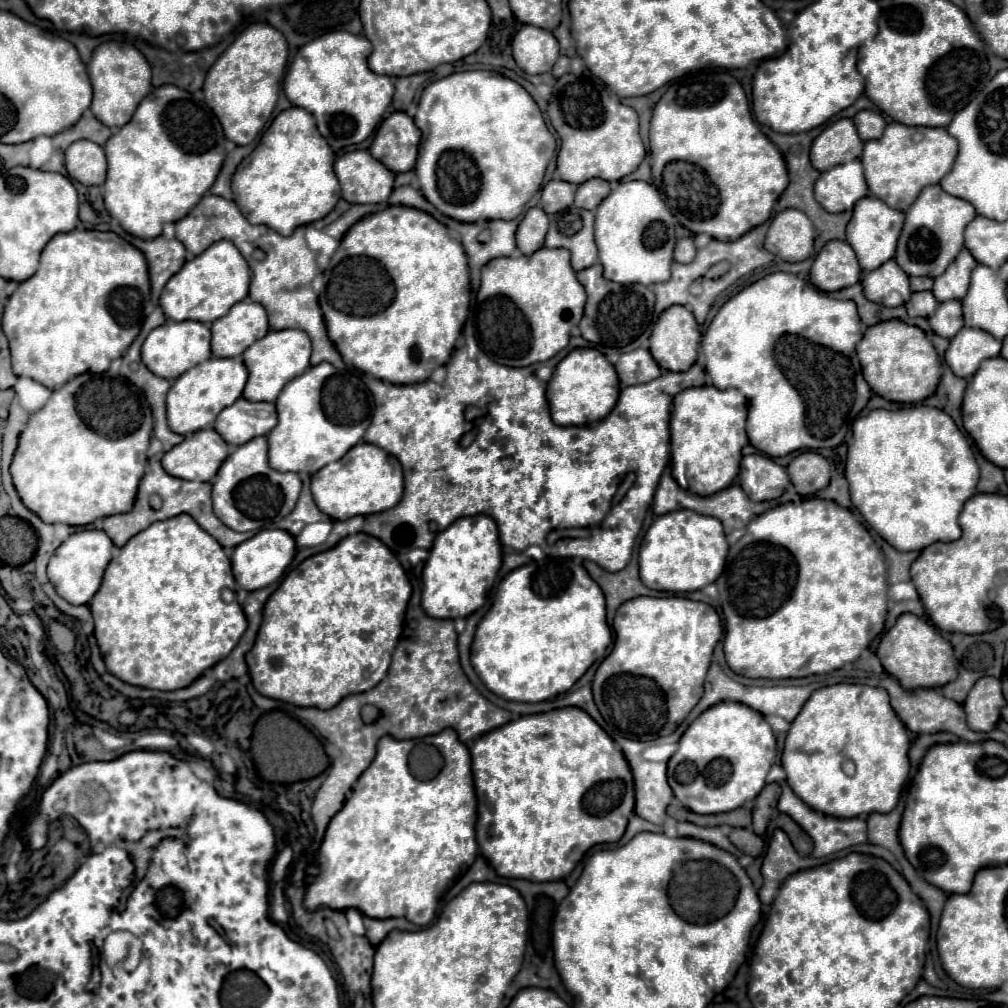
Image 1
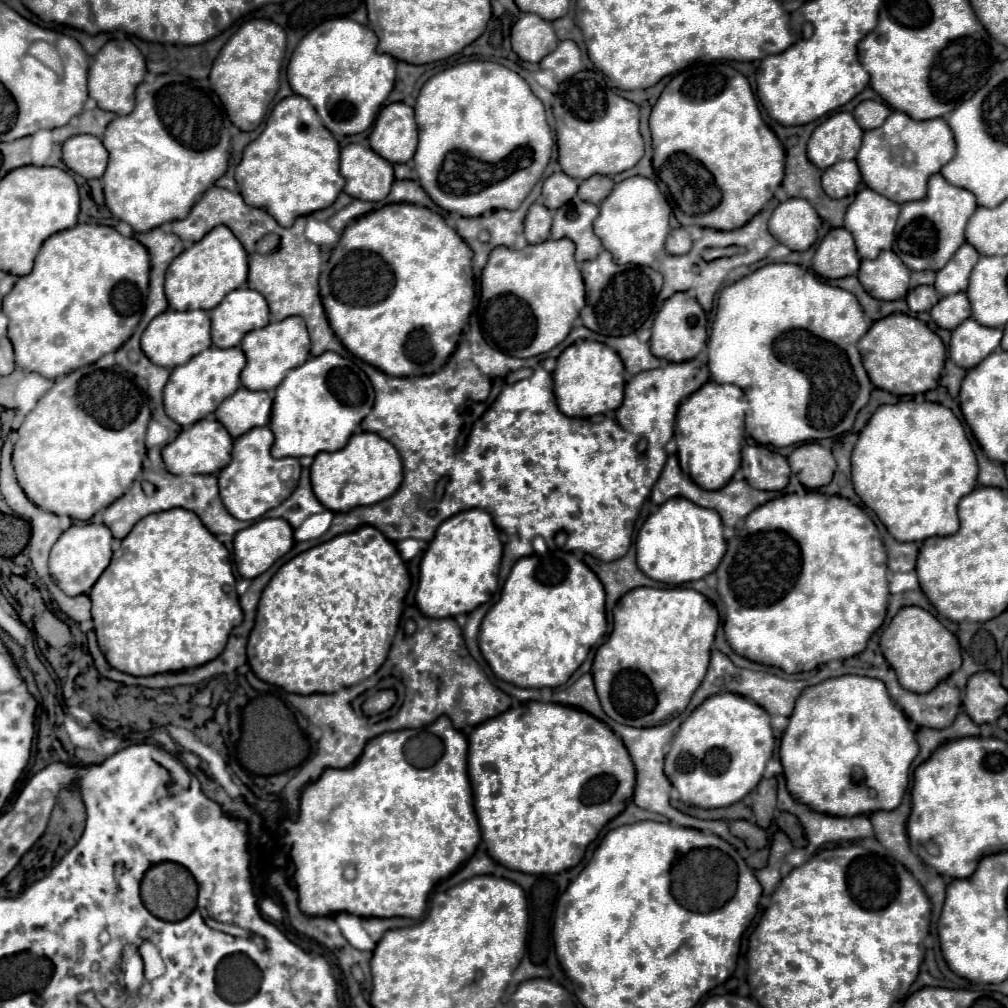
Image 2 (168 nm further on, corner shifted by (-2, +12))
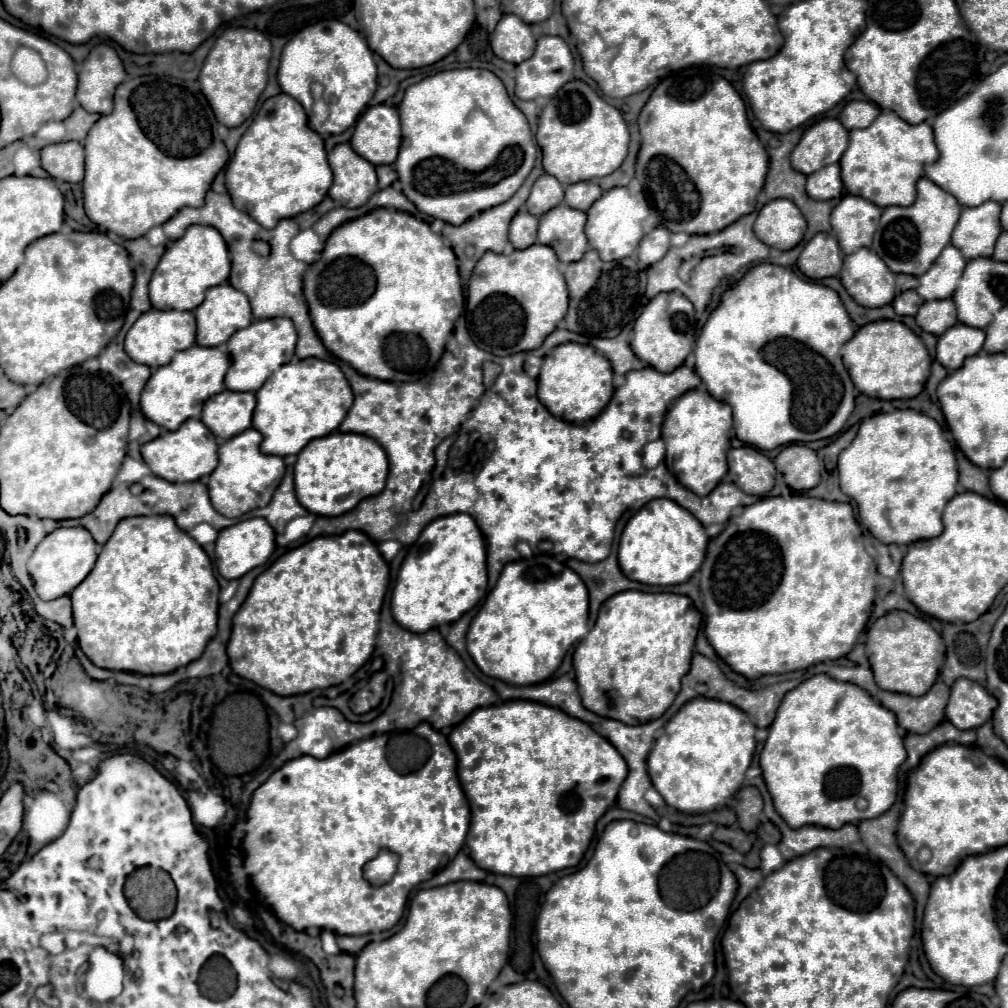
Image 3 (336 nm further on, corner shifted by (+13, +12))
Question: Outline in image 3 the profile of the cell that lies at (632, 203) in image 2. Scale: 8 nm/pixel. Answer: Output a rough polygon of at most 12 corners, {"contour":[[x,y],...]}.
{"contour":[[606,190],[586,236],[602,260],[636,252],[650,214],[642,192]]}

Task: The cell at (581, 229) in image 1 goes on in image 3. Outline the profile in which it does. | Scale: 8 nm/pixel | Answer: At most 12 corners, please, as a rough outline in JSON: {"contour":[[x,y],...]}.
{"contour":[[556,206],[540,216],[538,242],[562,262],[588,250],[586,214]]}

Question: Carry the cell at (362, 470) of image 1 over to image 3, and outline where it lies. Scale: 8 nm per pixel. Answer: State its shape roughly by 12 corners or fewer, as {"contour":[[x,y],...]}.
{"contour":[[364,434],[312,440],[294,466],[300,504],[340,516],[382,492],[386,452]]}

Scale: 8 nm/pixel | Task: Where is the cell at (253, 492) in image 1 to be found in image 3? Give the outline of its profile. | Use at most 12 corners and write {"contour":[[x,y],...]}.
{"contour":[[248,428],[218,448],[210,502],[238,518],[272,500],[284,460]]}

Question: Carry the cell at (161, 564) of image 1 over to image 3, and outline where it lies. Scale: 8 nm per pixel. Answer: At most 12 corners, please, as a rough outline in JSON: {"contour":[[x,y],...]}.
{"contour":[[124,518],[70,594],[98,668],[174,672],[216,636],[208,554]]}

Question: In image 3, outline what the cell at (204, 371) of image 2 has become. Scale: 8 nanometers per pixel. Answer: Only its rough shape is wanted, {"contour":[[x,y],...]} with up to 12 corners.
{"contour":[[194,344],[156,368],[140,400],[166,430],[224,390],[228,354]]}

